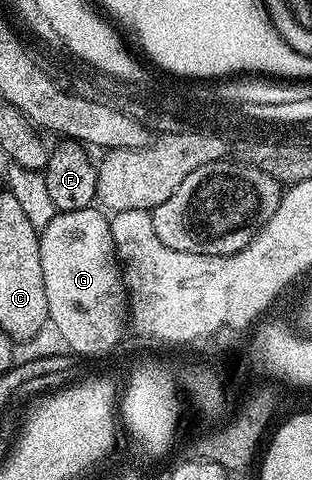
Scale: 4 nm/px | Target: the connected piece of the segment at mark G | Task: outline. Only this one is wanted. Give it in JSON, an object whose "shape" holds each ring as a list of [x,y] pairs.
{"shape":[[[100,208],[58,213],[47,227],[39,230],[39,255],[43,263],[43,287],[47,287],[49,325],[57,328],[70,354],[97,357],[109,353],[127,333],[127,290],[123,270],[117,259],[117,248],[111,239],[109,217]]]}

